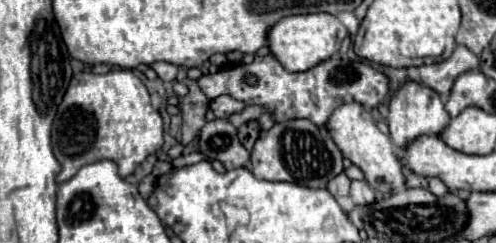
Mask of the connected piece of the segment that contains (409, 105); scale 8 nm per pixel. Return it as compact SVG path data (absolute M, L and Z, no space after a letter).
M407 81L389 99L387 123L389 123L389 131L395 147L401 149L419 135L439 135L449 123L449 113L445 111L439 93L435 93L433 89L417 81Z

